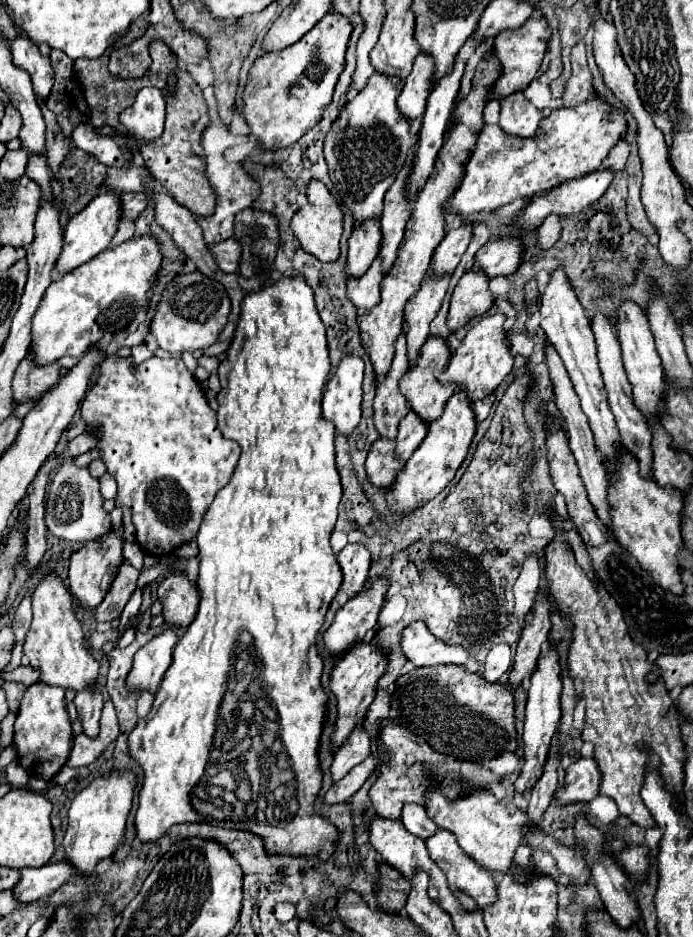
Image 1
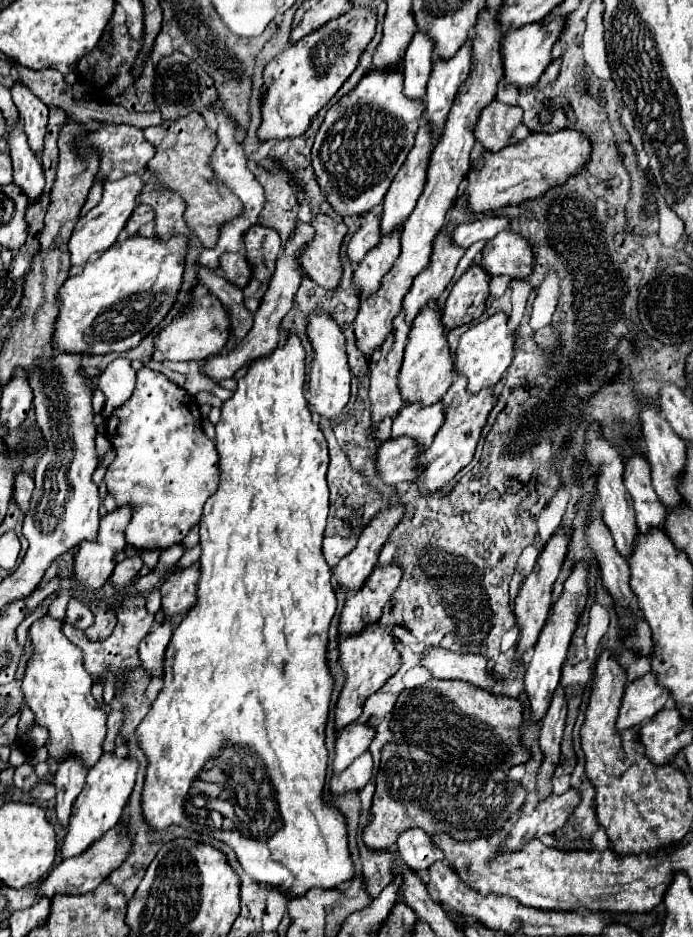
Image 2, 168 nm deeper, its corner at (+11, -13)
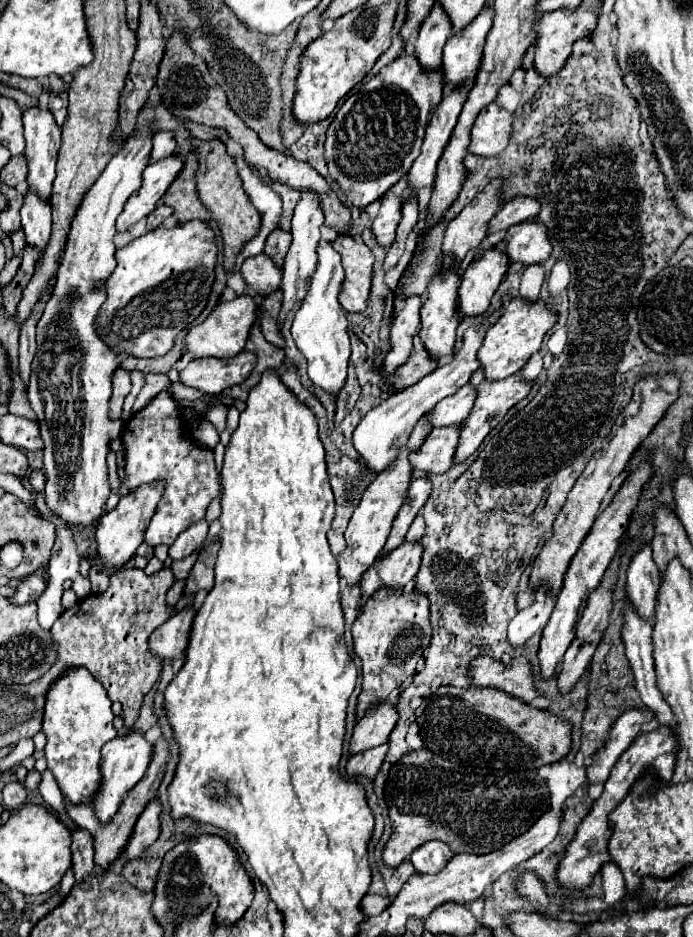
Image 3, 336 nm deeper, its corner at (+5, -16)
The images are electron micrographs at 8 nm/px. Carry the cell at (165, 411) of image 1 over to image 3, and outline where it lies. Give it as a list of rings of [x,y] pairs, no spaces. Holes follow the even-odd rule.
[[[161,392],[155,396],[141,412],[133,414],[123,426],[123,446],[125,446],[125,472],[127,478],[123,486],[133,490],[141,484],[163,480],[165,492],[159,506],[151,518],[145,532],[145,542],[151,546],[171,546],[175,538],[193,522],[205,516],[209,502],[219,494],[219,474],[215,470],[213,452],[195,446],[183,432],[185,420],[181,418],[171,394]]]

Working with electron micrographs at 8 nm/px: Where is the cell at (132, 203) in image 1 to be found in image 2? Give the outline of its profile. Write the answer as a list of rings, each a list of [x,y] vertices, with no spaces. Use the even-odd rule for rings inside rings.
[[[137,205],[137,209],[131,213],[131,217],[129,217],[127,225],[125,225],[125,231],[127,231],[129,235],[135,235],[137,229],[139,229],[141,225],[149,223],[153,217],[155,217],[155,213],[153,213],[153,209],[151,209],[149,205]]]

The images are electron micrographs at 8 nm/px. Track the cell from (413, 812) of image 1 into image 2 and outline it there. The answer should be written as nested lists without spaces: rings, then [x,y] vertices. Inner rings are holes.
[[[405,829],[397,839],[397,849],[401,859],[417,873],[425,873],[431,863],[443,859],[443,853],[439,855],[439,849],[423,829]]]

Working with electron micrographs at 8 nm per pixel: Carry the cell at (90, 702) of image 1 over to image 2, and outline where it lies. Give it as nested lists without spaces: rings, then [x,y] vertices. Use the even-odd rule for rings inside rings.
[[[69,757],[69,759],[59,763],[53,785],[57,789],[57,795],[55,795],[55,799],[57,799],[57,817],[59,817],[63,827],[67,827],[71,805],[83,789],[85,773],[87,773],[87,765],[81,761],[81,757]]]

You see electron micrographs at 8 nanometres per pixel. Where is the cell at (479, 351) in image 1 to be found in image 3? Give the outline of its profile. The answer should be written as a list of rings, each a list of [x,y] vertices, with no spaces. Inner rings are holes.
[[[513,298],[501,312],[499,322],[487,332],[483,346],[479,348],[479,360],[481,366],[485,368],[485,378],[487,380],[501,380],[507,378],[515,372],[519,372],[531,354],[535,354],[541,348],[541,342],[545,334],[553,328],[557,322],[557,312],[551,310],[545,300],[523,300],[523,298]]]

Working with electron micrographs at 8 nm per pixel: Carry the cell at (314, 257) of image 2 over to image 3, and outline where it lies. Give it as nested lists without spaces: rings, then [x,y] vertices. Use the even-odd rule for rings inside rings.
[[[339,236],[333,246],[341,254],[345,268],[345,282],[339,302],[345,312],[359,314],[367,308],[375,256],[363,242],[355,242],[353,236]]]

